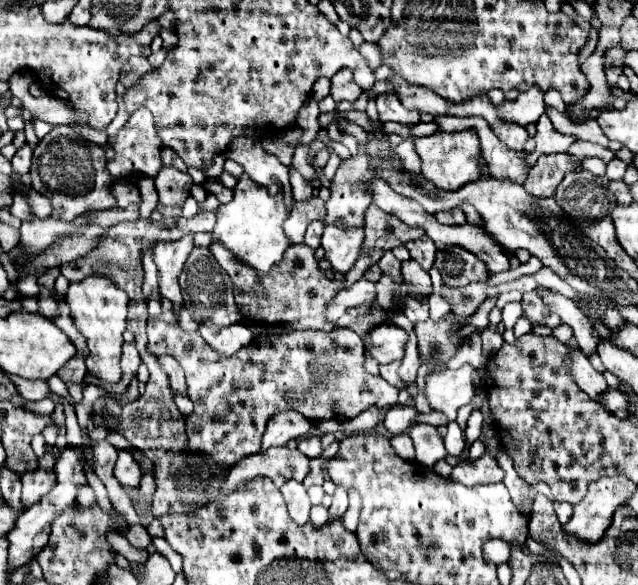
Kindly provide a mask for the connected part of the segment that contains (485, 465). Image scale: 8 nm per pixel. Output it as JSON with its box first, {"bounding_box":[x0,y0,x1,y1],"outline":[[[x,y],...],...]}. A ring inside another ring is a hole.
{"bounding_box":[449,452,505,488],"outline":[[[485,452],[481,460],[461,460],[455,464],[449,478],[457,480],[459,484],[467,484],[467,488],[475,488],[477,484],[501,482],[504,476],[505,472],[497,460]]]}

